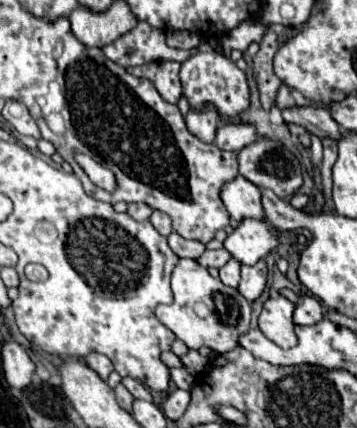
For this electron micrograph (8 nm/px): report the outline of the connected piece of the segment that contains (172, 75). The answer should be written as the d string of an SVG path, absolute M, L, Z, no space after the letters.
M154 60L136 68L126 68L132 76L138 78L148 78L154 88L158 90L158 94L170 102L176 104L182 96L180 90L180 80L178 80L178 70L180 70L180 62L164 62L164 60Z

